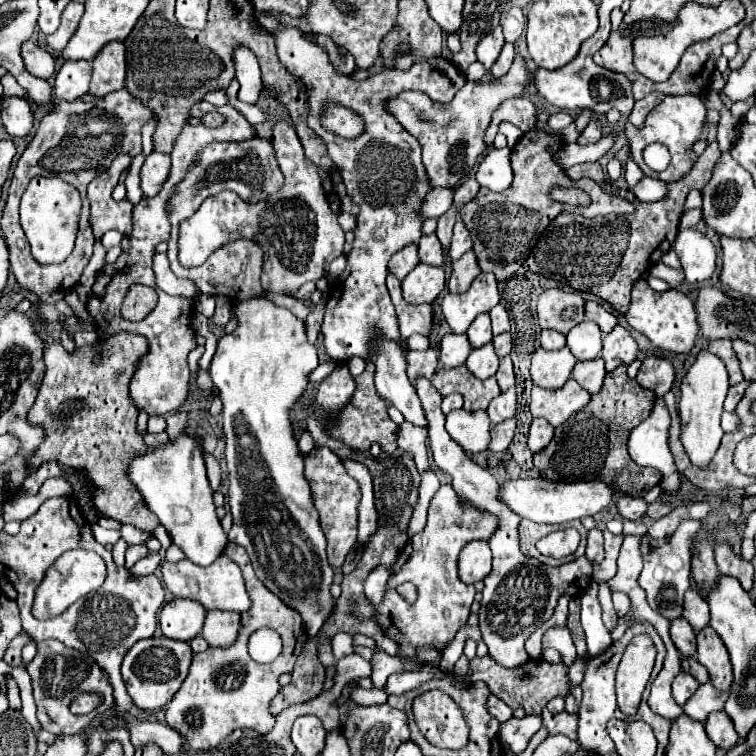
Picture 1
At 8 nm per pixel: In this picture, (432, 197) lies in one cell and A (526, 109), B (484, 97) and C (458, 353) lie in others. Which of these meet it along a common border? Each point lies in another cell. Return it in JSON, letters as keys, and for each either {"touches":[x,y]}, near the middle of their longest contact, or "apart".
{"A":"apart","B":{"touches":[441,187]},"C":"apart"}

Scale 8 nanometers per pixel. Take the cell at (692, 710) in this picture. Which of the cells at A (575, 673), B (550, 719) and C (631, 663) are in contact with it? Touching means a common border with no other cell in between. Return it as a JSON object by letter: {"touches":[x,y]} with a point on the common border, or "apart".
{"A":"apart","B":"apart","C":"apart"}

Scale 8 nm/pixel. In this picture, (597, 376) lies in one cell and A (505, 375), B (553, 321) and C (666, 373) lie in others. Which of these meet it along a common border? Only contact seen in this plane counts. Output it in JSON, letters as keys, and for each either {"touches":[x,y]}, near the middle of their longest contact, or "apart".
{"A":"apart","B":"apart","C":"apart"}

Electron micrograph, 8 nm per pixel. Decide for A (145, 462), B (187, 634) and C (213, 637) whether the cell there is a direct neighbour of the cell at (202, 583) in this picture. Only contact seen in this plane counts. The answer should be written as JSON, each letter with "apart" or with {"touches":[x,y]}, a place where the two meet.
{"A":{"touches":[199,564]},"B":{"touches":[192,599]},"C":{"touches":[224,609]}}

